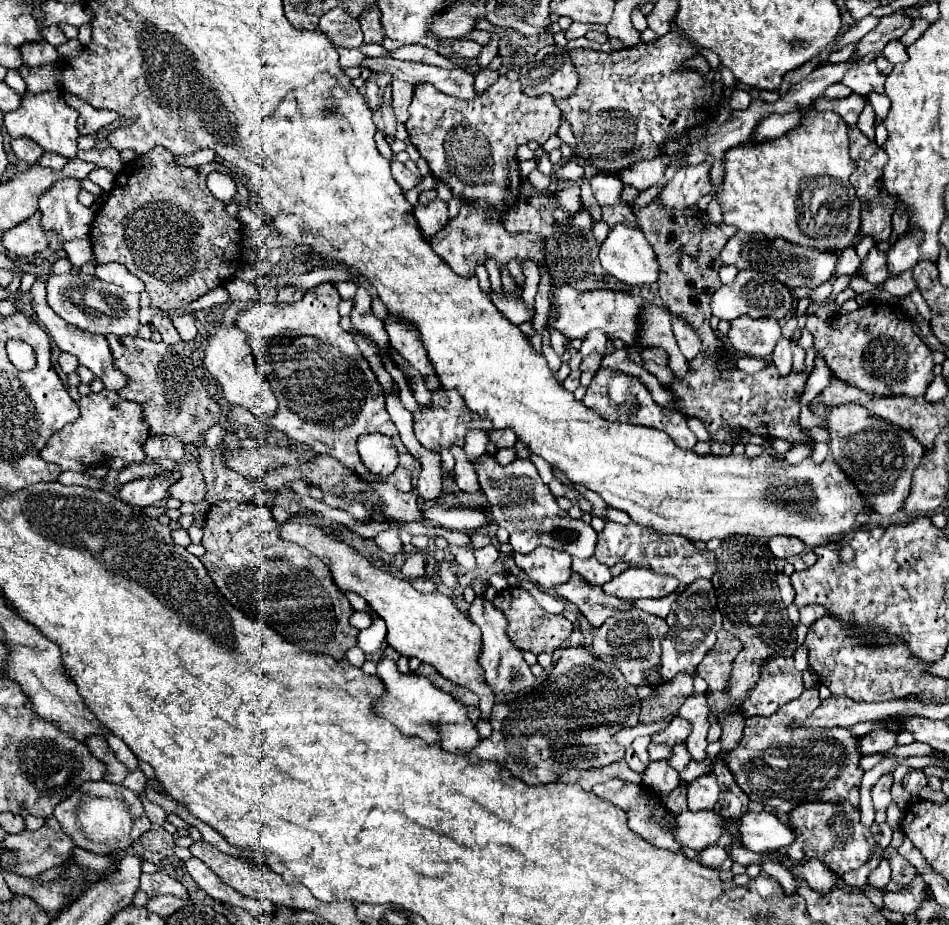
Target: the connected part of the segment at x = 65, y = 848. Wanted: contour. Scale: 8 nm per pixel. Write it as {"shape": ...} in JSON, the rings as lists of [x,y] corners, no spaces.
{"shape":[[[54,816],[48,818],[46,824],[36,832],[6,834],[2,846],[16,852],[18,856],[16,872],[20,876],[34,876],[58,864],[64,864],[68,862],[74,850],[74,844],[62,832]]]}

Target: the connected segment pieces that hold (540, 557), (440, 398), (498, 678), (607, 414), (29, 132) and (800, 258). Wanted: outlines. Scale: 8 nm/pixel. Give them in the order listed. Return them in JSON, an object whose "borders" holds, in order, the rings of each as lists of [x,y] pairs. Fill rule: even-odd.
{"borders":[[[[538,546],[528,554],[514,552],[516,566],[524,570],[532,582],[544,588],[554,588],[556,584],[564,584],[564,580],[568,580],[572,572],[570,560],[572,556],[568,552],[558,552],[544,546]]],[[[442,388],[432,394],[432,402],[428,408],[420,408],[414,414],[414,434],[422,446],[428,446],[432,450],[448,448],[450,444],[464,446],[464,436],[472,428],[490,430],[492,424],[488,424],[488,420],[484,420],[480,416],[474,416],[474,412],[468,412],[468,408],[464,408],[464,400],[460,400],[458,392],[444,392]]],[[[484,580],[474,582],[474,592],[476,592],[478,598],[470,604],[468,618],[470,618],[472,624],[476,624],[482,630],[482,650],[480,650],[478,660],[480,660],[480,666],[484,668],[484,672],[486,672],[486,682],[492,688],[492,692],[496,694],[498,700],[504,700],[504,702],[516,700],[516,698],[524,696],[524,692],[528,692],[534,686],[536,676],[532,674],[530,666],[526,664],[522,650],[518,650],[514,646],[514,642],[510,640],[510,636],[506,634],[508,620],[504,618],[504,614],[500,610],[496,610],[492,602],[486,602],[486,600],[480,598],[484,594]]],[[[598,370],[596,376],[592,378],[582,402],[588,408],[594,408],[606,420],[632,422],[632,424],[642,424],[642,426],[652,426],[652,428],[664,430],[676,442],[676,446],[680,446],[680,448],[690,450],[696,444],[696,436],[688,428],[686,416],[682,416],[680,412],[672,412],[672,410],[666,410],[666,408],[658,406],[652,400],[648,388],[636,376],[628,376],[624,372],[614,372],[614,370]]],[[[62,92],[24,94],[20,108],[14,110],[14,112],[8,112],[4,116],[4,126],[6,126],[6,130],[8,130],[8,134],[12,138],[28,136],[40,148],[44,148],[48,152],[56,152],[56,154],[66,156],[66,158],[74,158],[76,152],[78,152],[78,146],[76,146],[76,138],[78,138],[76,122],[78,122],[78,116],[80,114],[64,102]]],[[[738,232],[734,234],[724,250],[720,252],[720,260],[722,264],[732,264],[738,270],[746,270],[746,268],[756,268],[760,272],[768,272],[772,276],[776,276],[780,282],[788,284],[788,288],[800,288],[800,286],[810,286],[816,288],[822,282],[830,280],[834,276],[834,268],[836,268],[836,256],[832,252],[820,252],[820,250],[812,250],[812,248],[796,248],[794,244],[788,244],[786,240],[766,240],[764,236],[754,236],[754,234],[744,234]]]]}

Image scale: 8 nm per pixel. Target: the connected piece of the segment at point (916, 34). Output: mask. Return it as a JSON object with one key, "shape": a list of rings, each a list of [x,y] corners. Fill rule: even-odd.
{"shape":[[[916,18],[916,20],[912,22],[912,28],[910,28],[902,38],[900,38],[900,42],[902,42],[904,46],[910,46],[914,40],[918,40],[918,38],[926,32],[926,28],[928,28],[928,22]]]}

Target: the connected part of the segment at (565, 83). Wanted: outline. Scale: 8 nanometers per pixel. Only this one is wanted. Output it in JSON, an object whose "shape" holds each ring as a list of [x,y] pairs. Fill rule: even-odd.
{"shape":[[[548,44],[538,50],[532,62],[520,68],[520,84],[522,92],[528,96],[548,92],[556,100],[564,100],[574,94],[578,86],[578,72],[562,46]]]}

